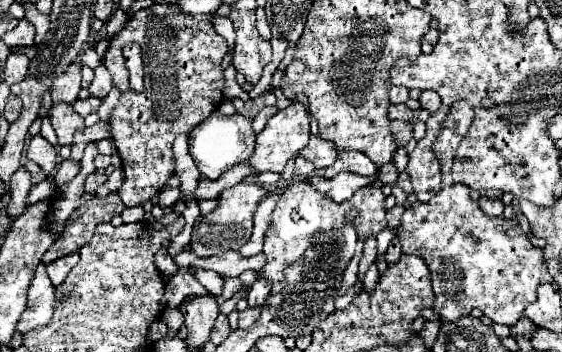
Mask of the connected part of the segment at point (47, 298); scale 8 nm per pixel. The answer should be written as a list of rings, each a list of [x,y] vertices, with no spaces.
[[[39,263],[35,277],[31,281],[31,287],[29,287],[27,309],[23,311],[23,315],[17,323],[17,329],[21,333],[25,333],[29,329],[47,325],[53,315],[53,303],[55,303],[55,287],[45,271],[45,265]]]

